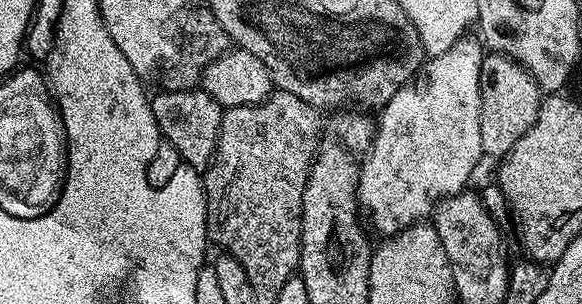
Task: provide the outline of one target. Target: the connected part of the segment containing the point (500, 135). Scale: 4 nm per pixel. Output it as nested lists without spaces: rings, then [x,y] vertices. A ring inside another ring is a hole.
[[[489,53],[481,64],[482,150],[489,158],[503,159],[526,136],[538,116],[542,101],[540,85],[507,54]]]

